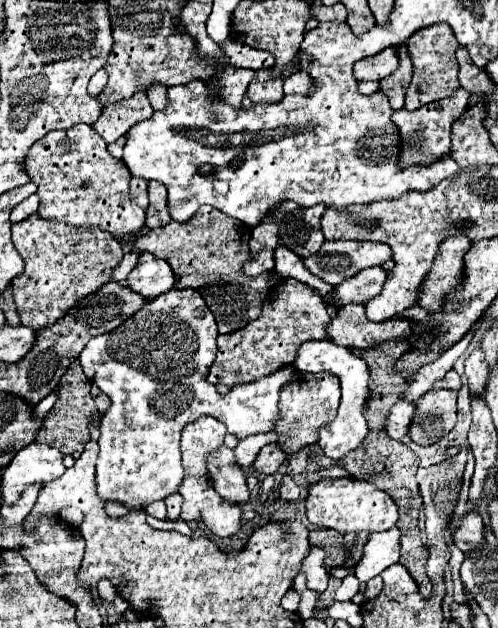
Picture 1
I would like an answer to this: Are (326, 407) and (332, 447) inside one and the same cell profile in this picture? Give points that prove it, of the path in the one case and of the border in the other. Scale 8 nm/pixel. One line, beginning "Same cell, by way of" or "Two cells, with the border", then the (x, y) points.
Two cells, with the border (315, 446), (318, 441), (319, 429), (330, 423), (330, 420), (333, 420), (334, 416), (337, 415), (341, 399), (340, 382)

